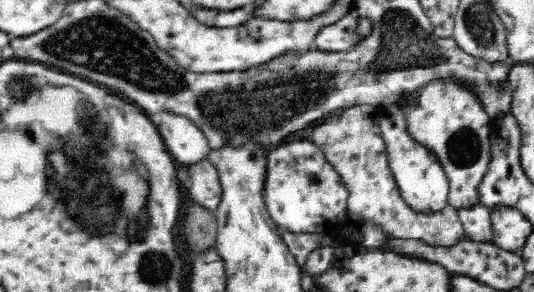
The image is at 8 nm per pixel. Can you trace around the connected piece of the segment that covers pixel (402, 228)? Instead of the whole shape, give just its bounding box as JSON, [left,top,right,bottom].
[313,104,463,246]

